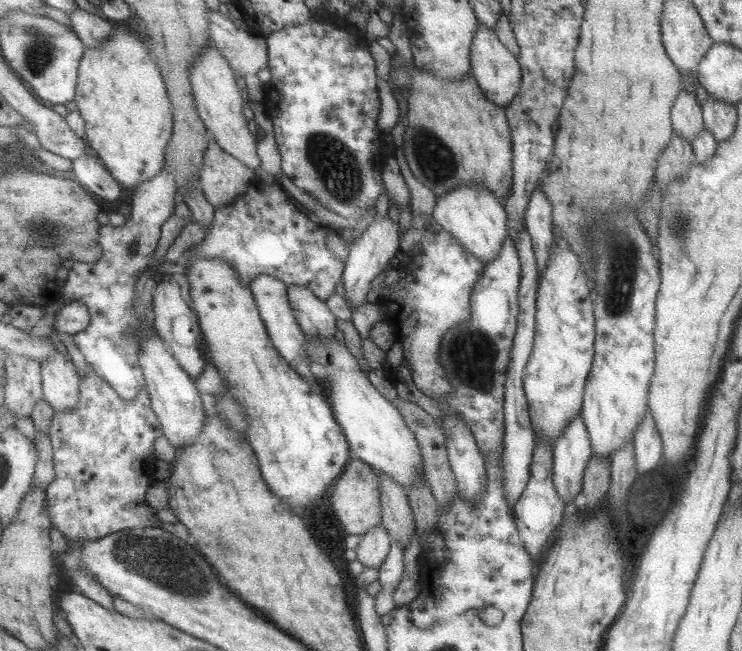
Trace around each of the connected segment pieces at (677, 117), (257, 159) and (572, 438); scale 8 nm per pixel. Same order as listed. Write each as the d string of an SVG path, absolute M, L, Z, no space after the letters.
M683 89L672 105L671 121L673 130L678 134L683 134L686 140L693 141L705 128L703 107L696 97Z
M213 43L209 46L195 64L193 64L192 79L194 83L198 108L201 110L202 118L215 139L222 145L222 148L245 162L250 168L258 170L263 165L263 158L259 153L259 141L256 138L250 121L246 116L246 100L244 92L238 84L237 72L230 64L222 51Z
M579 414L562 429L560 439L553 446L553 484L557 495L565 503L574 502L576 496L583 491L583 476L592 456L588 429L586 429L584 419Z

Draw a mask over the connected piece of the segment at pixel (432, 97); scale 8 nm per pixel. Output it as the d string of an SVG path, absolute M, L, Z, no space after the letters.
M412 65L411 74L413 80L409 84L409 88L403 91L403 97L408 102L408 113L406 114L407 125L405 127L405 133L403 134L403 151L409 166L409 169L413 172L413 175L420 181L426 188L429 188L437 197L443 194L448 194L451 190L462 186L463 184L470 184L475 182L485 186L490 192L493 192L498 198L505 199L509 188L513 183L513 140L511 137L511 130L507 121L507 116L504 108L500 108L491 101L486 99L486 94L480 88L474 75L470 72L462 80L441 80L436 78L433 74L421 70L420 67Z

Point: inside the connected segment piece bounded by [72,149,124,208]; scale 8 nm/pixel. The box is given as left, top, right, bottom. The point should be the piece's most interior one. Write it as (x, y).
(91, 170)

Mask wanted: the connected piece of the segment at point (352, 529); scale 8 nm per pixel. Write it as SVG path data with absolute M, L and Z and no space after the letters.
M354 457L335 487L333 494L335 510L350 535L366 534L374 526L382 524L384 507L381 505L381 478L373 466L361 458Z

